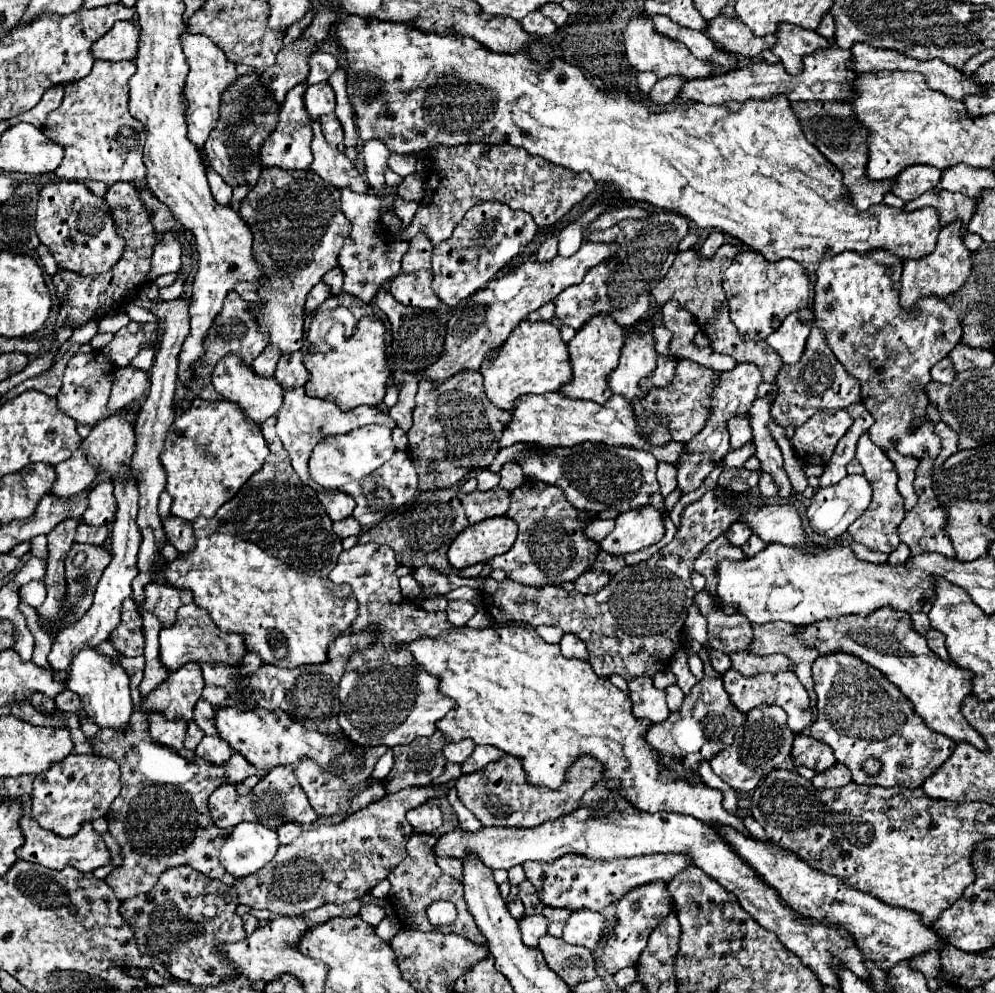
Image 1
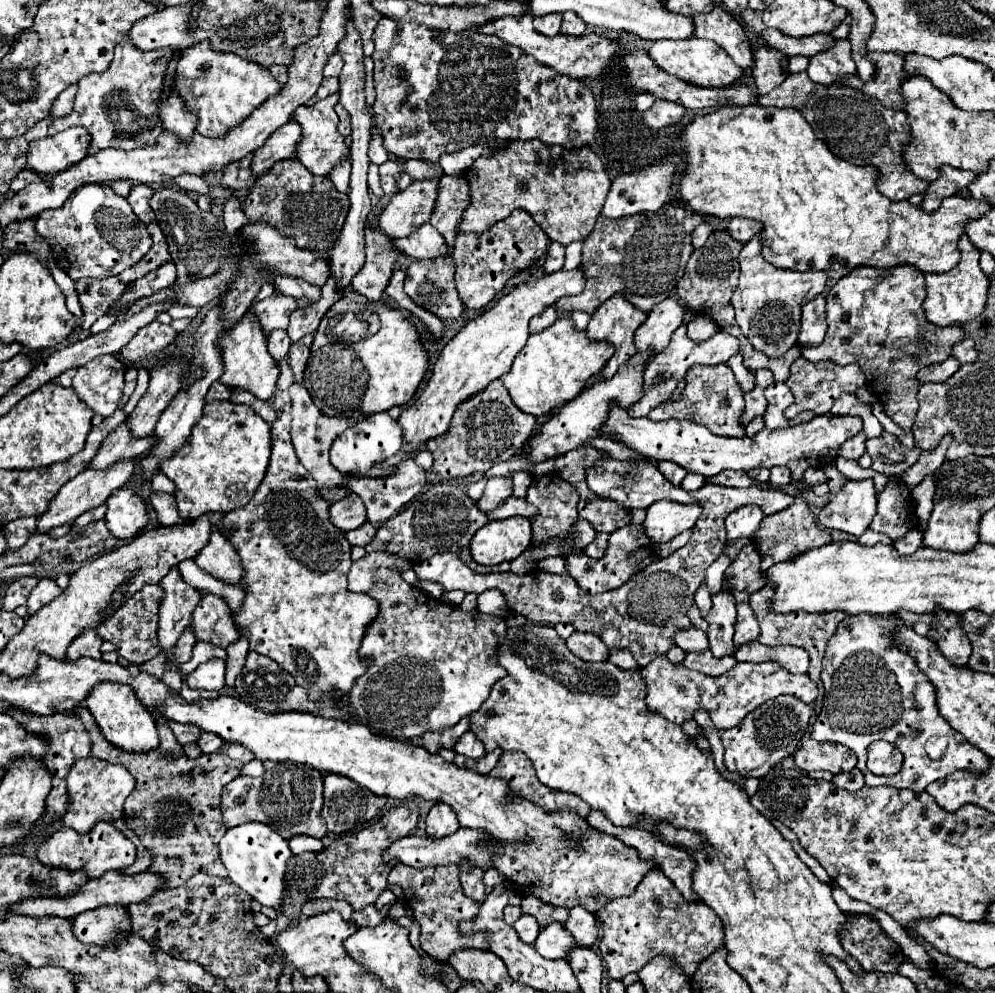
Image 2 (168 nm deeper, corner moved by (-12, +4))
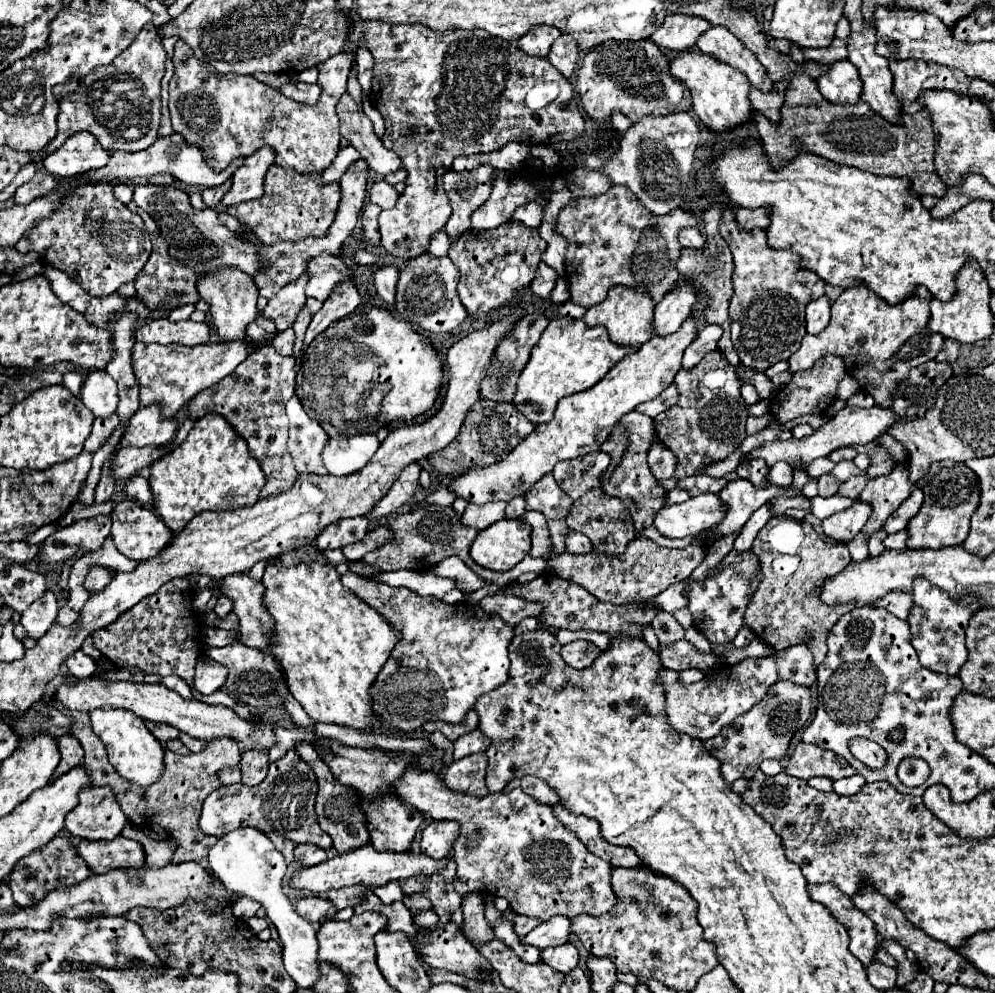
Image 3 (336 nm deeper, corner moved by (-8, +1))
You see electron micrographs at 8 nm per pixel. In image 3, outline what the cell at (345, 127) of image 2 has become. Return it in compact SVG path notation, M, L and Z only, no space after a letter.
M343 94L337 104L337 116L339 116L339 128L341 136L351 142L361 152L361 158L367 160L369 168L373 168L377 174L387 174L397 168L401 168L401 160L393 150L387 150L373 132L371 120L357 108L357 104L351 100L349 94Z

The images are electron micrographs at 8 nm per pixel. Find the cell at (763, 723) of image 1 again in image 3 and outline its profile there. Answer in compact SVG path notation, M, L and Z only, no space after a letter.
M775 682L769 688L769 694L753 706L753 710L741 714L729 730L711 738L711 754L721 760L721 774L725 782L733 782L737 778L753 778L755 770L763 758L781 760L787 754L791 738L801 730L811 716L811 692L805 686L793 686L793 682Z

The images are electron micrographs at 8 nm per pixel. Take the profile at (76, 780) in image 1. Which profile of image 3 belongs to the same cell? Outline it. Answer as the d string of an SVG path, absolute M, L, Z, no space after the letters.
M109 786L83 788L79 804L65 818L65 830L85 840L111 840L125 824L127 818Z

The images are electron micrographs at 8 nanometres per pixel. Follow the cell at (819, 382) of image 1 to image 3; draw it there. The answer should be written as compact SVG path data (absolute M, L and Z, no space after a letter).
M825 356L825 358L817 360L813 368L795 372L791 382L783 388L783 394L771 396L771 414L783 424L789 420L795 420L799 416L805 416L805 414L821 414L835 400L837 386L845 376L847 376L845 364L839 356Z

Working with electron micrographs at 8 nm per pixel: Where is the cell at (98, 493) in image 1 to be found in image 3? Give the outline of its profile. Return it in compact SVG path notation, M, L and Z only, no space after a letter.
M123 500L115 506L115 510L111 512L111 520L113 520L113 528L111 528L111 536L113 542L117 546L117 550L121 554L125 554L131 560L145 560L145 558L153 558L157 556L169 542L169 538L173 538L173 532L163 524L163 520L147 506L139 504L135 500Z

